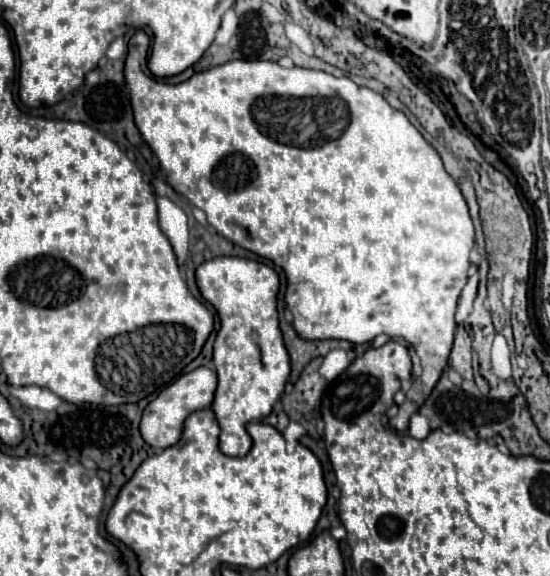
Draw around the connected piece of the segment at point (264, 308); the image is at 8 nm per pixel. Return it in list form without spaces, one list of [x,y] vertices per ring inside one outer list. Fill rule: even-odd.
[[[216,257],[196,271],[202,297],[212,303],[220,317],[220,331],[214,343],[214,365],[218,389],[212,409],[220,423],[220,451],[230,457],[244,457],[252,449],[246,423],[272,413],[290,377],[290,355],[278,321],[280,275],[258,261],[240,257]]]

